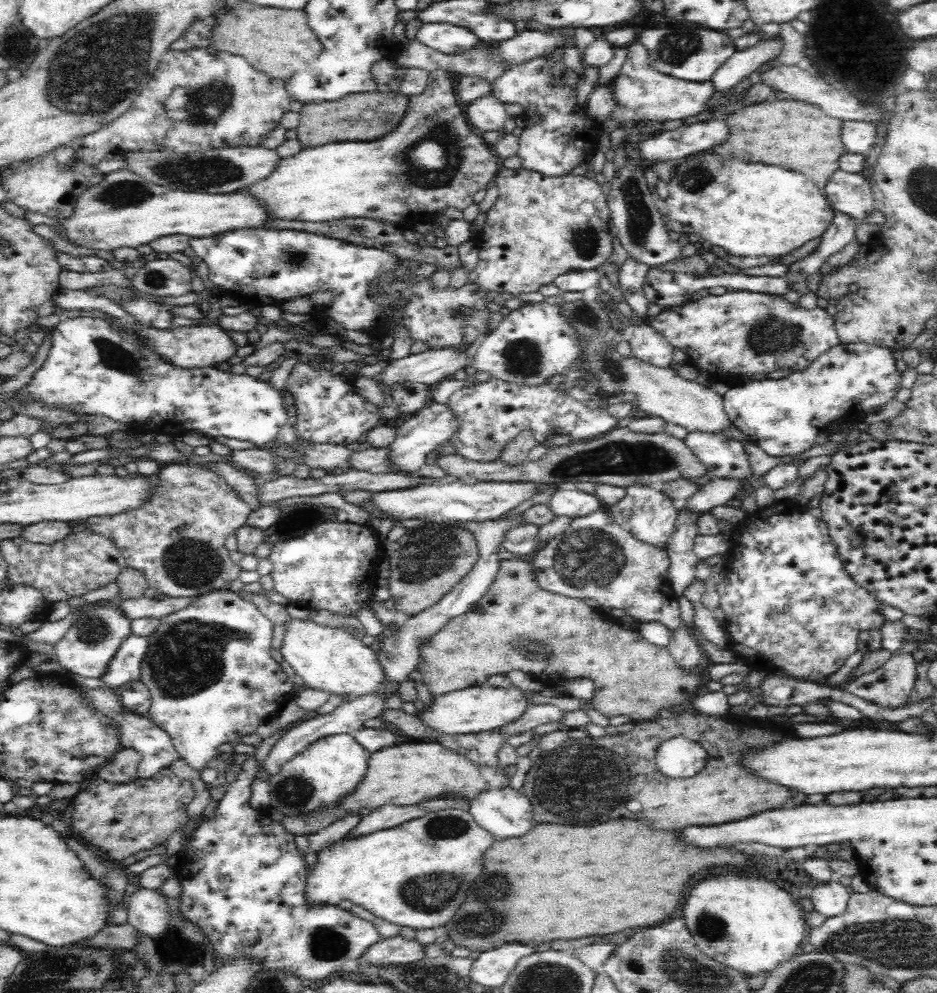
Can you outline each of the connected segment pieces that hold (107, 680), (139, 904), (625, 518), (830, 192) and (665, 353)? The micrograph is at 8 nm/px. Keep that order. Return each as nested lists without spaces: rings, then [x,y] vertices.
[[[130,634],[122,641],[105,674],[99,678],[104,682],[104,688],[116,692],[122,690],[130,681],[139,679],[141,661],[149,651],[148,637]]]
[[[139,887],[129,896],[126,911],[127,923],[152,939],[164,934],[168,928],[169,906],[158,889]]]
[[[630,485],[625,489],[626,496],[623,500],[608,508],[609,516],[637,540],[664,549],[674,533],[674,523],[678,515],[677,504],[665,496],[661,487]]]
[[[838,170],[825,184],[825,197],[835,211],[852,217],[856,223],[862,223],[875,209],[871,185],[870,178]]]
[[[638,325],[629,340],[631,352],[641,361],[655,367],[668,368],[672,365],[672,352],[674,347],[650,325]]]

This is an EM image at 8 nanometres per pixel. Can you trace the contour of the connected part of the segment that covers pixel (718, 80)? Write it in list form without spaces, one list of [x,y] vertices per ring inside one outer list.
[[[779,37],[776,40],[768,38],[766,41],[759,43],[757,46],[748,48],[744,52],[735,52],[734,56],[730,56],[725,63],[714,72],[713,78],[709,81],[717,92],[726,91],[732,89],[735,85],[738,85],[746,76],[756,71],[758,67],[762,69],[767,65],[772,64],[772,59],[779,55],[783,50],[783,40]]]

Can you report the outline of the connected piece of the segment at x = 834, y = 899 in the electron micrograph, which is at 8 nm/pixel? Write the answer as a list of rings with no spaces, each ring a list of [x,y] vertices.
[[[833,881],[819,884],[813,883],[811,901],[816,912],[824,914],[826,918],[842,914],[847,909],[851,895],[846,887],[840,882]]]

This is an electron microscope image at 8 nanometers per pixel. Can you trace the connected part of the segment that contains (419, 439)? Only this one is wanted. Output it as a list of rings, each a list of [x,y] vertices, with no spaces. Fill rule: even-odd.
[[[432,401],[428,407],[424,407],[416,414],[404,418],[396,425],[397,435],[395,441],[389,446],[388,462],[386,469],[393,473],[417,474],[419,468],[429,462],[429,457],[437,449],[438,444],[448,440],[452,432],[456,430],[458,421],[454,419],[454,413],[448,411],[446,404]]]

